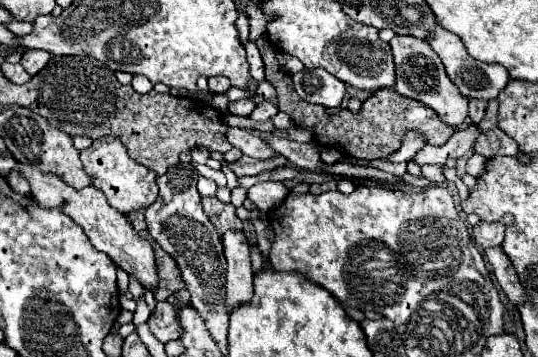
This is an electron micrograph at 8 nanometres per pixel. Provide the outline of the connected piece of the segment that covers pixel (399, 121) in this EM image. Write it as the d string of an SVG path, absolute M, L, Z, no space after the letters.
M260 36L256 40L256 46L258 46L260 56L264 60L266 80L274 86L277 92L278 109L286 112L286 114L290 114L290 118L294 120L296 126L300 126L300 128L314 128L314 140L318 144L338 146L340 152L344 152L348 156L354 156L354 158L360 158L360 160L374 160L374 158L384 158L384 156L396 152L400 148L402 138L404 138L404 134L408 130L414 130L414 132L424 134L426 142L428 144L436 144L436 146L448 142L448 138L456 130L456 128L444 124L432 108L420 104L418 100L404 98L404 96L396 96L394 90L378 90L378 92L374 92L362 104L362 110L360 110L358 116L354 116L350 110L340 110L338 114L328 116L322 106L308 104L308 102L304 102L296 94L296 90L292 88L290 74L284 72L282 66L278 64L276 48L264 36Z

